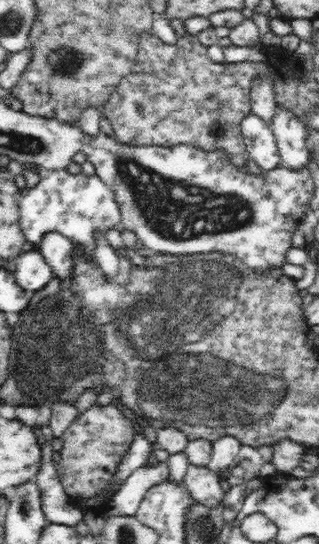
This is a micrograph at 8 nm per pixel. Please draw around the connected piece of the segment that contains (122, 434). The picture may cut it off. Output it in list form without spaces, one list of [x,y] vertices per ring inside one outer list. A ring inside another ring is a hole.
[[[94,405],[77,415],[61,435],[61,460],[55,464],[66,495],[89,500],[97,495],[114,495],[120,488],[119,484],[114,483],[114,474],[119,470],[119,463],[130,448],[135,434],[131,421],[115,405]]]

